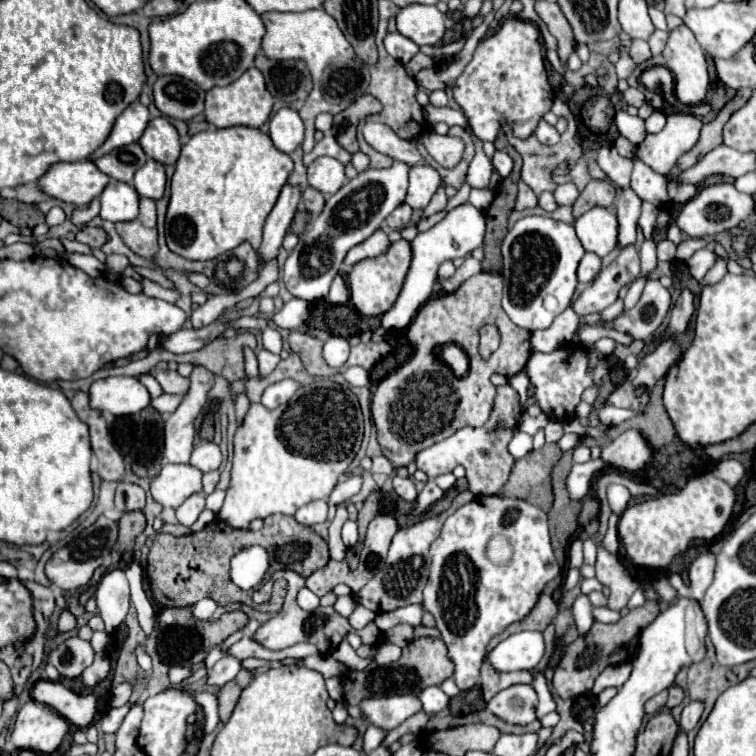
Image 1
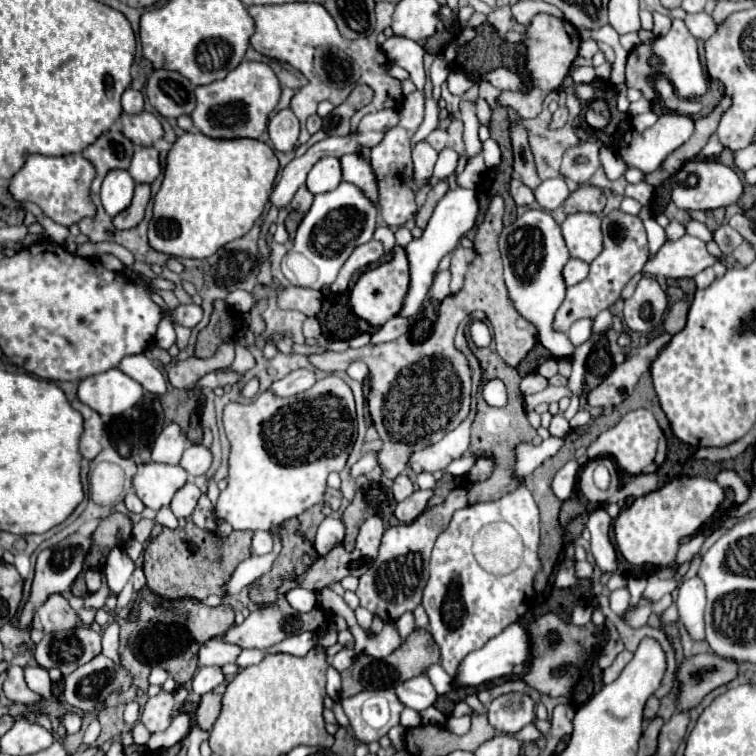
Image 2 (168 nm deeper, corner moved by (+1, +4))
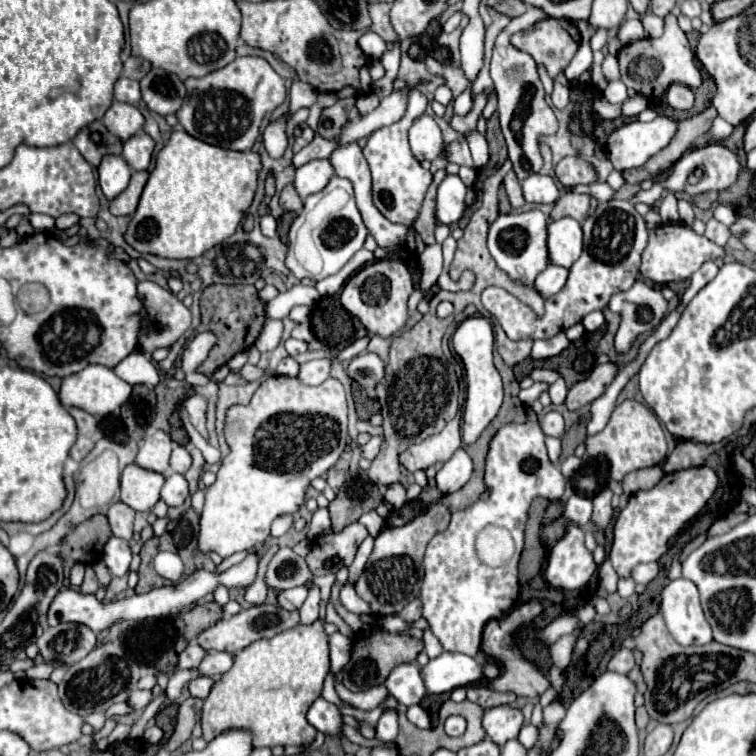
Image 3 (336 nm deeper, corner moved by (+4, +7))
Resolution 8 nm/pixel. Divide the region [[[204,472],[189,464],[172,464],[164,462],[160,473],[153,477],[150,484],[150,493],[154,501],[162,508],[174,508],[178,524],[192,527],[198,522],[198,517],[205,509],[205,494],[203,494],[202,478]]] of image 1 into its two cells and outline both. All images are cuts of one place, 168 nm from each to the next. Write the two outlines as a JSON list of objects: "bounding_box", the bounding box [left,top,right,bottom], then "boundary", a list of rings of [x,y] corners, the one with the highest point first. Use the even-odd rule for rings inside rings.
[{"bounding_box":[149,462,203,510],"boundary":[[[164,462],[160,473],[151,480],[149,491],[162,508],[176,510],[188,497],[203,493],[203,475],[193,465]]]},{"bounding_box":[175,493,205,528],"boundary":[[[195,493],[176,508],[175,515],[179,525],[189,528],[198,522],[198,517],[205,509],[205,496],[203,493]]]}]

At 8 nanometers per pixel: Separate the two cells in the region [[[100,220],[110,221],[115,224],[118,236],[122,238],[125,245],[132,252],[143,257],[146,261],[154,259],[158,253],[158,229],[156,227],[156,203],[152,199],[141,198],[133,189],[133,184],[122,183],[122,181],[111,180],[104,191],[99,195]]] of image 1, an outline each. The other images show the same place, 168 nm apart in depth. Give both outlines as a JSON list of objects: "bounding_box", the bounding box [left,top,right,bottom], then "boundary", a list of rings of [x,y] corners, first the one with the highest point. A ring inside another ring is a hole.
[{"bounding_box":[99,180,141,222],"boundary":[[[111,180],[99,195],[100,220],[117,222],[134,221],[141,212],[141,197],[133,184]]]},{"bounding_box":[115,198,159,261],"boundary":[[[141,198],[140,206],[141,212],[134,221],[117,222],[115,230],[132,252],[146,261],[151,261],[159,250],[157,208],[155,201],[147,198]]]}]

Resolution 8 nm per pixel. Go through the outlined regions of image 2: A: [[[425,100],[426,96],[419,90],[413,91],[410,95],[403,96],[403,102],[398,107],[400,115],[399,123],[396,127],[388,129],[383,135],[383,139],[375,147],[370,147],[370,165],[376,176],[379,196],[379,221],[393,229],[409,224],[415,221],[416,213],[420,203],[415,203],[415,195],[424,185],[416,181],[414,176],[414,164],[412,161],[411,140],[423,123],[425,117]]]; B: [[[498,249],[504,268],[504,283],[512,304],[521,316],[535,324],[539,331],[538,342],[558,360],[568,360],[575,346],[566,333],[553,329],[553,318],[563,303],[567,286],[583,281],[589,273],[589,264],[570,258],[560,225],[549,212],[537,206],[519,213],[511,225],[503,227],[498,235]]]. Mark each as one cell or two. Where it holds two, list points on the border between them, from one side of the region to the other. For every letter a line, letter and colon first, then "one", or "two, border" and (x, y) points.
A: one
B: two, border (569, 257), (561, 272), (562, 280), (566, 286)

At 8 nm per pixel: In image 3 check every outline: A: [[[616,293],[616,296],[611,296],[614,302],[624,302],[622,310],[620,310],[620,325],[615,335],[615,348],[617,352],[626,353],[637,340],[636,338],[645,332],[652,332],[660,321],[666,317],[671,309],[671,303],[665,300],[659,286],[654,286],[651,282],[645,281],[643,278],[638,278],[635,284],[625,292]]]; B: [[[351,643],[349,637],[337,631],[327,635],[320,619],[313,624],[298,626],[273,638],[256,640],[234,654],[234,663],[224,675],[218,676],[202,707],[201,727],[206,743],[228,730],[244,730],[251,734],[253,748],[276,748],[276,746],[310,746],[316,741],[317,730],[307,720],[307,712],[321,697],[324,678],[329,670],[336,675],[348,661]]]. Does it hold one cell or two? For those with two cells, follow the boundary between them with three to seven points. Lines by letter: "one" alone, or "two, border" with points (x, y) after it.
A: one
B: two, border (329, 635), (328, 656), (330, 669)

